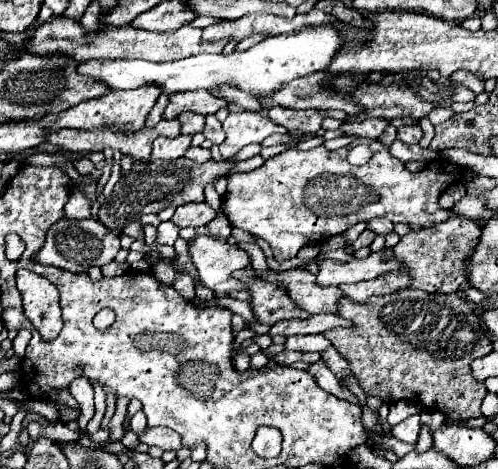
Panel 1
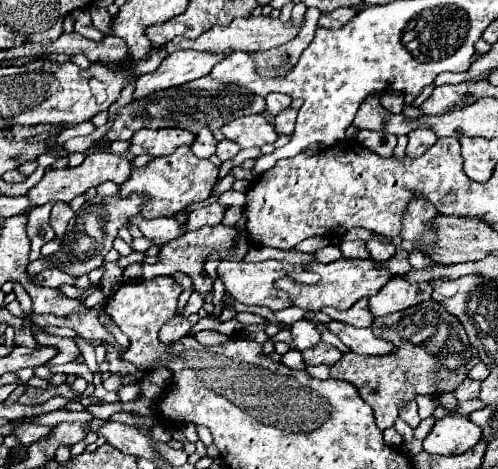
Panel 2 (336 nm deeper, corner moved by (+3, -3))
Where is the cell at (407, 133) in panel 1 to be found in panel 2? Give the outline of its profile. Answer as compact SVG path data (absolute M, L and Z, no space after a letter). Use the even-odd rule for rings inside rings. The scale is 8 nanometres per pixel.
M416 129L408 133L408 147L406 147L406 157L414 159L420 157L426 149L430 149L434 143L438 141L438 137L434 135L434 131L430 129Z

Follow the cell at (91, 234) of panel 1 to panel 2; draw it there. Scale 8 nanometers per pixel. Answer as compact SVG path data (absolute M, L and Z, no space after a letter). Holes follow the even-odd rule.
M54 203L52 213L50 213L50 227L54 229L56 237L62 239L66 233L66 225L70 221L70 217L74 215L74 211L70 209L68 203Z

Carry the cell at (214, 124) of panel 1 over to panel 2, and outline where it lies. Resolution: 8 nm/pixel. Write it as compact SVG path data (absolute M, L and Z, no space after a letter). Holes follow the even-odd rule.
M228 139L218 141L218 145L216 145L216 155L218 155L218 159L220 159L220 161L234 159L238 151L240 151L240 147L238 147L234 141L228 141Z

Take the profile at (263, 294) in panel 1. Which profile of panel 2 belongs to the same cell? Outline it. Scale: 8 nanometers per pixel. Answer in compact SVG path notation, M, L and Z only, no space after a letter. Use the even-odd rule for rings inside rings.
M338 259L338 261L332 261L332 263L312 261L312 263L304 265L304 269L312 271L312 273L318 273L320 283L316 283L316 285L298 285L298 283L294 283L294 279L290 279L290 275L286 275L286 293L290 293L292 305L300 307L304 311L320 311L324 307L334 307L338 311L346 311L358 299L378 293L378 289L382 285L386 285L386 281L392 277L392 273L388 273L388 271L374 269L372 259L354 259L354 261L352 259Z

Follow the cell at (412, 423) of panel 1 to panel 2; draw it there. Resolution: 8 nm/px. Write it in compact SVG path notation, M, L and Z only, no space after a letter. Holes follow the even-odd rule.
M414 401L408 403L408 405L404 405L404 407L400 409L400 419L406 421L410 427L418 427L418 425L420 425L422 419L418 417L418 407L416 407Z

